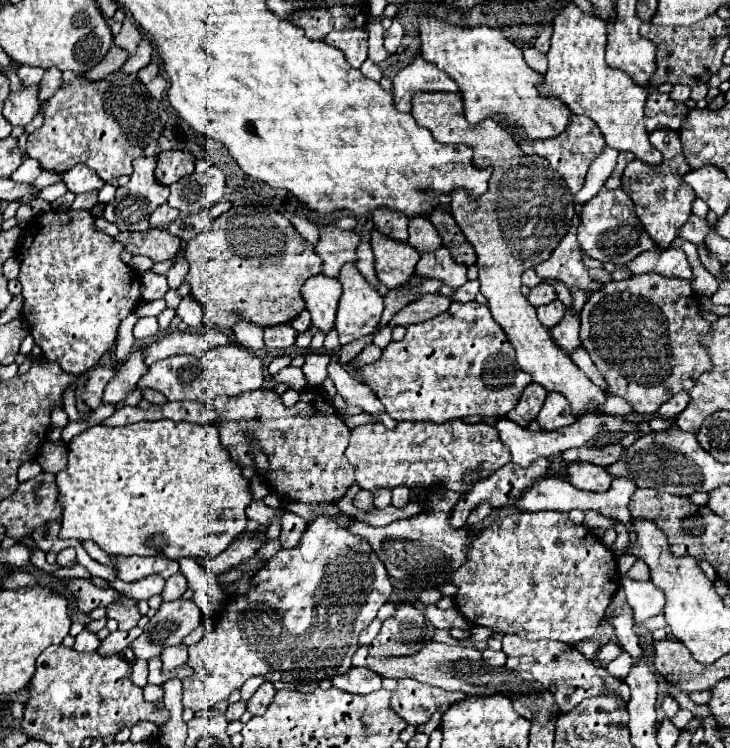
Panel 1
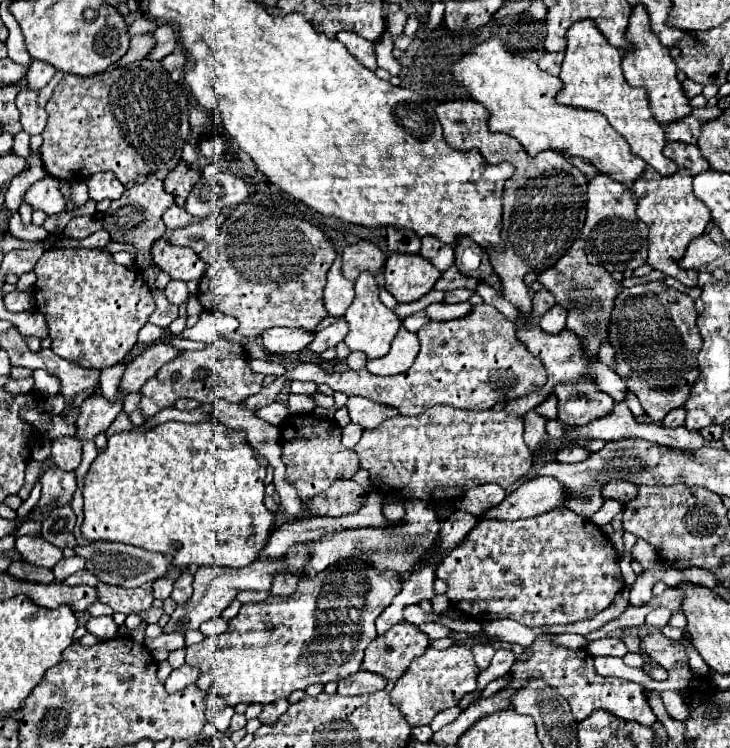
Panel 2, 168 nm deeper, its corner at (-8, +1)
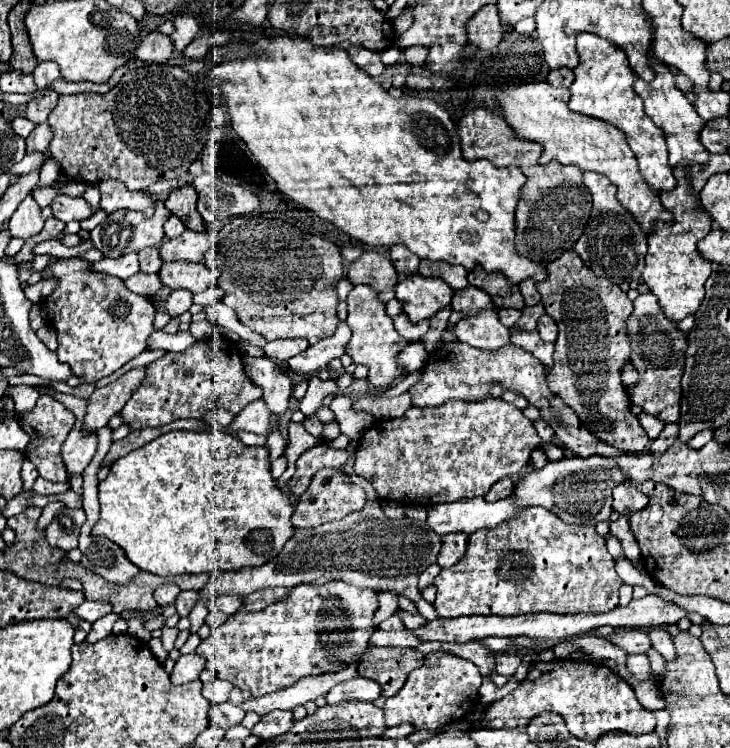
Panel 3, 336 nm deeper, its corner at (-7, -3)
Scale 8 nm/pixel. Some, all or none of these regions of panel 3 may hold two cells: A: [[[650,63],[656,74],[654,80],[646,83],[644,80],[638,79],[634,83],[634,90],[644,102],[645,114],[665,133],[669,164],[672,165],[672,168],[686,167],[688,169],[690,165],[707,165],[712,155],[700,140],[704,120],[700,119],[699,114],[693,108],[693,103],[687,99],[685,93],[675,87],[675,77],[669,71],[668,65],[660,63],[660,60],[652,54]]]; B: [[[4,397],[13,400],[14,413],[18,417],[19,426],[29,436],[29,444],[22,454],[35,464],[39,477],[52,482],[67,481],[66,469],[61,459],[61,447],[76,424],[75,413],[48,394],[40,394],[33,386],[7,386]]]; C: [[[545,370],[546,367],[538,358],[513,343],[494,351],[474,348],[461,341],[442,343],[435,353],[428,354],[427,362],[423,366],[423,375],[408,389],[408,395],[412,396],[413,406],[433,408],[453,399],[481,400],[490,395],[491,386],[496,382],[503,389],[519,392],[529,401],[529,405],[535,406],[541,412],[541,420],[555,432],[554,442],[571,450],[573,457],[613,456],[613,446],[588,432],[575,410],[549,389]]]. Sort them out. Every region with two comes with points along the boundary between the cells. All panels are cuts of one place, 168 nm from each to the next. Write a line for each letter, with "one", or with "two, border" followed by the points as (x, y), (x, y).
A: one
B: two, border (40, 394), (31, 409), (16, 415)
C: one

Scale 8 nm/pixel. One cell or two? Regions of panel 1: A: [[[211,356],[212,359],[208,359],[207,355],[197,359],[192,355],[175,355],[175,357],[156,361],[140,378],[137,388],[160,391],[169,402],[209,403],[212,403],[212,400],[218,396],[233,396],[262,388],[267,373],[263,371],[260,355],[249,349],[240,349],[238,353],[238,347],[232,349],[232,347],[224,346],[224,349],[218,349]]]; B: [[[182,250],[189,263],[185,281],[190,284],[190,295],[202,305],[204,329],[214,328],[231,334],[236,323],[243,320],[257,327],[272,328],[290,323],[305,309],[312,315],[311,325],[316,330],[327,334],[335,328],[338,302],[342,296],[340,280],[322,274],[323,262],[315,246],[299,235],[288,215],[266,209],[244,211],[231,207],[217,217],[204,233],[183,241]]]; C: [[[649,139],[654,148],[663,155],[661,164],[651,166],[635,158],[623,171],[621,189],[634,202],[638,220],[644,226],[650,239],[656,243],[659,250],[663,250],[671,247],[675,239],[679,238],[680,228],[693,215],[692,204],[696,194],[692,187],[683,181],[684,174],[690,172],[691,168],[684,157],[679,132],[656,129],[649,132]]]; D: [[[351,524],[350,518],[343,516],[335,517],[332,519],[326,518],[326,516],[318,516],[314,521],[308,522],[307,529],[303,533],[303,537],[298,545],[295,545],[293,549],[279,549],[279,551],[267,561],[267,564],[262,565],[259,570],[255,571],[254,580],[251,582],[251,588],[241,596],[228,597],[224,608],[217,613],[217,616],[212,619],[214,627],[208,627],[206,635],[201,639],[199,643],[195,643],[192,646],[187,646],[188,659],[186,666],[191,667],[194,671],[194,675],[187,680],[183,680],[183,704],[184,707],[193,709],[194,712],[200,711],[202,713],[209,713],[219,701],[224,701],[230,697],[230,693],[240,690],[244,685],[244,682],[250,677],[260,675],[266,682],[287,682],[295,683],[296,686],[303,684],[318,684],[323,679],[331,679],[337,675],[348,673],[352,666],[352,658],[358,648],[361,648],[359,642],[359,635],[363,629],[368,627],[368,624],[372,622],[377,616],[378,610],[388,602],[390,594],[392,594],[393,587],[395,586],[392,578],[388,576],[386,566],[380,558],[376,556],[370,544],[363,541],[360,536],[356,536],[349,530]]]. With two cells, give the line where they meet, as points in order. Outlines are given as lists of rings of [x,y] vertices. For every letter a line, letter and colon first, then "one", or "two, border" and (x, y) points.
A: one
B: two, border (321, 273), (310, 276), (300, 287), (306, 308)
C: one
D: one

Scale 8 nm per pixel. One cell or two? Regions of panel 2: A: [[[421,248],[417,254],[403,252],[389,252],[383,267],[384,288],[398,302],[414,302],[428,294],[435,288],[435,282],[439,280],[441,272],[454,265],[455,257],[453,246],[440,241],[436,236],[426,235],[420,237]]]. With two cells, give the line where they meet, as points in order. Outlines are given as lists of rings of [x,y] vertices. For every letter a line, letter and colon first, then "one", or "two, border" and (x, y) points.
A: two, border (419, 252), (429, 261), (440, 272)

